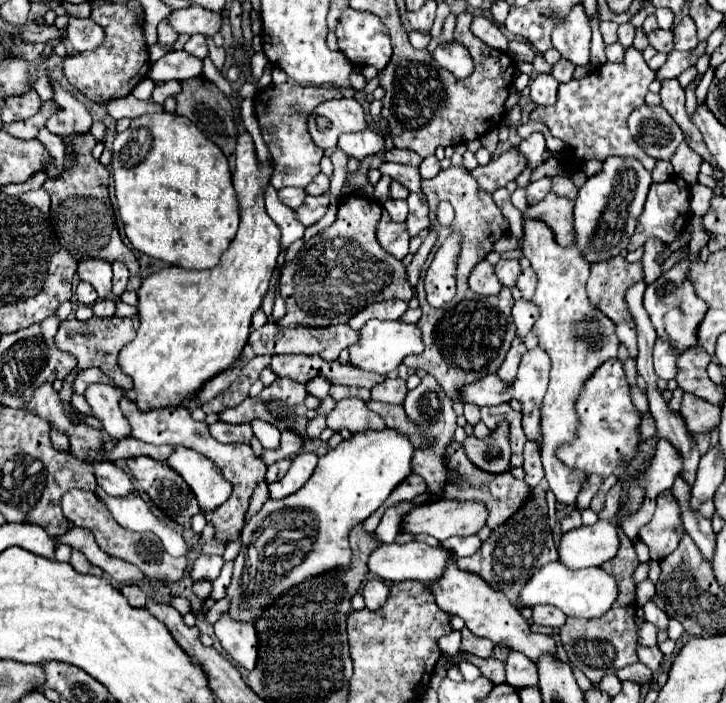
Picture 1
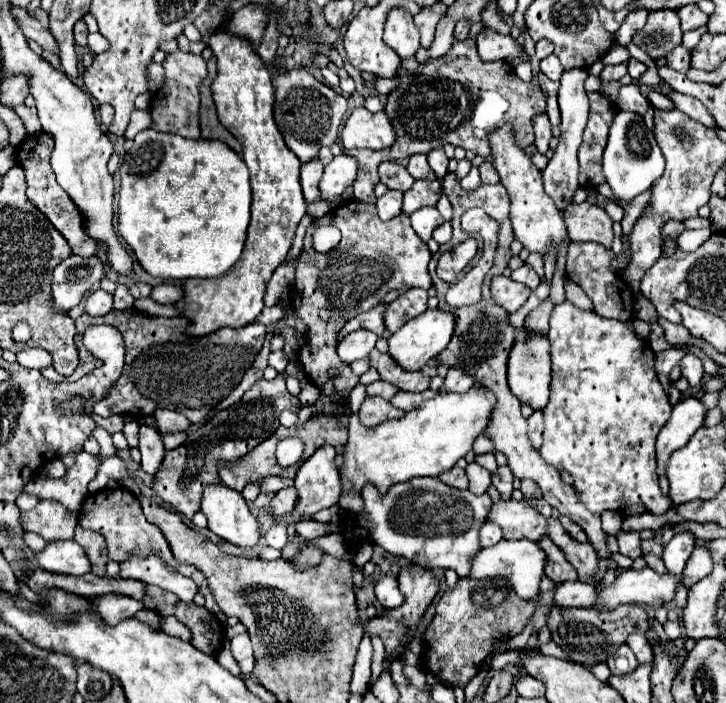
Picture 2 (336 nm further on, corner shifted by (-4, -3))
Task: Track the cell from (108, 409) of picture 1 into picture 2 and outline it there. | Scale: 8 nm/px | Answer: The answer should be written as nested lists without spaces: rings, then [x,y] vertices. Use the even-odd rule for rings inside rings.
[[[142,425],[140,427],[140,433],[138,433],[138,449],[142,453],[142,461],[140,461],[140,467],[142,471],[154,475],[162,463],[162,457],[164,457],[164,445],[162,445],[162,439],[160,435],[152,429],[152,427],[146,427]]]

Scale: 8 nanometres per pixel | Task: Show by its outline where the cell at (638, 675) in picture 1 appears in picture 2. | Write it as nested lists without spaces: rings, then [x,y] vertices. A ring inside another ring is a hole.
[[[620,645],[618,651],[608,659],[608,667],[612,675],[628,675],[638,667],[638,661],[628,645]]]

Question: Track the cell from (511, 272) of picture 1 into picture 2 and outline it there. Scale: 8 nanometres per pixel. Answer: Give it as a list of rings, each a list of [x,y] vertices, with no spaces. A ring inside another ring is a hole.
[[[522,265],[520,269],[516,269],[516,271],[512,271],[512,275],[510,275],[514,281],[518,281],[518,283],[524,283],[524,285],[528,285],[530,289],[536,289],[538,285],[540,285],[540,277],[536,275],[536,271],[530,267],[530,265]]]

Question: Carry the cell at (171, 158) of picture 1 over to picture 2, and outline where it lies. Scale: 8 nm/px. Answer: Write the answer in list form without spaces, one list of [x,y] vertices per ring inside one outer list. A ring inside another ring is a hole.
[[[146,129],[134,137],[132,149],[124,155],[124,161],[120,165],[120,177],[122,177],[122,185],[120,185],[120,203],[118,203],[118,233],[132,247],[138,263],[142,265],[146,273],[150,273],[152,277],[160,277],[160,279],[190,279],[190,277],[206,279],[206,277],[224,275],[238,261],[244,241],[246,241],[246,229],[251,219],[252,190],[246,163],[230,147],[224,147],[224,143],[220,141],[210,141],[210,139],[194,141],[194,139],[184,139],[172,133]]]

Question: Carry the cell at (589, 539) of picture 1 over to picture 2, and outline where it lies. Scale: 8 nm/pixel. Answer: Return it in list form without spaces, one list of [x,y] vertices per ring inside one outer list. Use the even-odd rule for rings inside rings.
[[[686,397],[678,405],[674,405],[672,417],[660,429],[656,439],[656,461],[658,461],[656,473],[658,475],[664,475],[670,455],[676,449],[684,447],[688,439],[702,427],[706,411],[708,409],[696,397]]]

